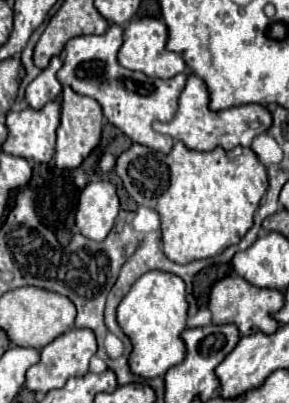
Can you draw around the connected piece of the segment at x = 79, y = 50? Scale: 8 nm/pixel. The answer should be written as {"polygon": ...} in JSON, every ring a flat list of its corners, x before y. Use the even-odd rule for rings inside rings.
{"polygon":[[112,24,104,34,96,36,76,36,68,40,64,48,64,66,58,72,58,80,70,86,74,92,94,98,110,124,122,130,132,142,144,144,152,150,168,154,174,146,174,140,168,134,160,134,154,130,156,122,170,122,178,110,178,98,186,84,186,74,180,72,168,80,150,78,142,72,126,70,118,64,116,54,122,46,122,28]]}

